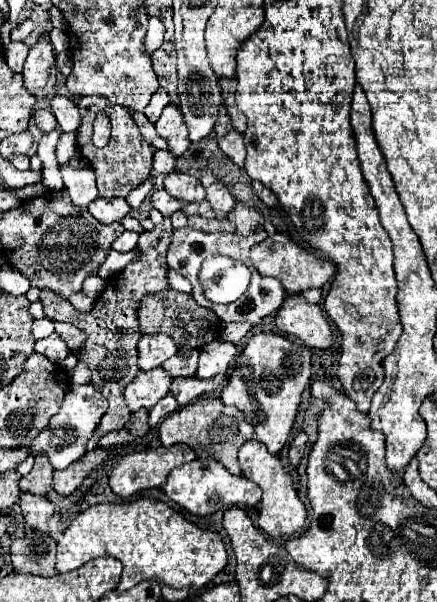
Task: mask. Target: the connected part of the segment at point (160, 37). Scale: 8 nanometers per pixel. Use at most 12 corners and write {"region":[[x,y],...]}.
{"region":[[150,17],[146,51],[154,53],[164,41],[164,23]]}

